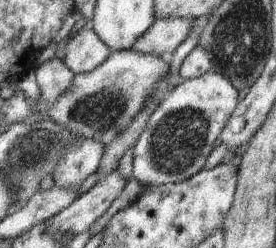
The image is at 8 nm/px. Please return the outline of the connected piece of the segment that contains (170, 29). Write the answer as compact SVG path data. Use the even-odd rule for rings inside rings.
M155 18L150 29L131 45L133 53L168 58L174 49L191 33L192 21L185 18Z

